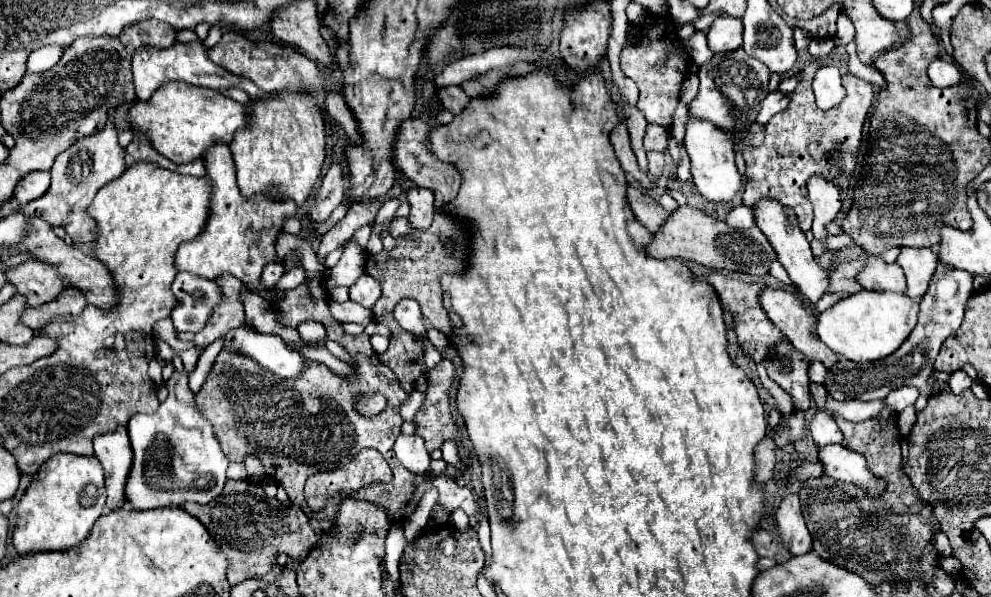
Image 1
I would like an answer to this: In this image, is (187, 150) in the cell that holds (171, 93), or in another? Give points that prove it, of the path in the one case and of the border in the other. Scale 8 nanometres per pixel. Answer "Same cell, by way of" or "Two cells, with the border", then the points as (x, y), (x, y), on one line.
Same cell, by way of (177, 124)

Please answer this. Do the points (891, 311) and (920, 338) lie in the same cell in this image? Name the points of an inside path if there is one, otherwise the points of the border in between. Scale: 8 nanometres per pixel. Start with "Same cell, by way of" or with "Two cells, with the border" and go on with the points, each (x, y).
Two cells, with the border (839, 357), (844, 357), (857, 363), (873, 362), (890, 357), (890, 354), (896, 352), (910, 337), (914, 326), (917, 324), (921, 297)

